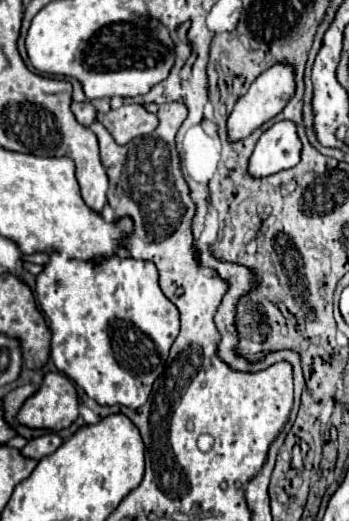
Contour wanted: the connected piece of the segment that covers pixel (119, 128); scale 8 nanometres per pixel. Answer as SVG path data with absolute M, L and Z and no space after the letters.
M129 103L119 109L111 109L103 119L103 127L113 135L119 145L125 145L135 137L151 133L157 123L159 121L153 113L147 113L141 105Z

